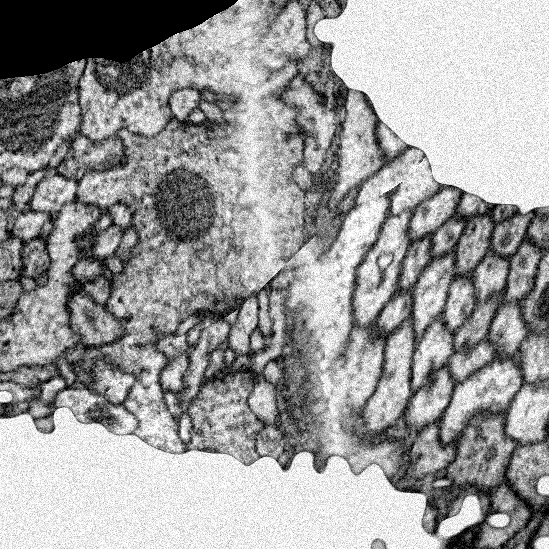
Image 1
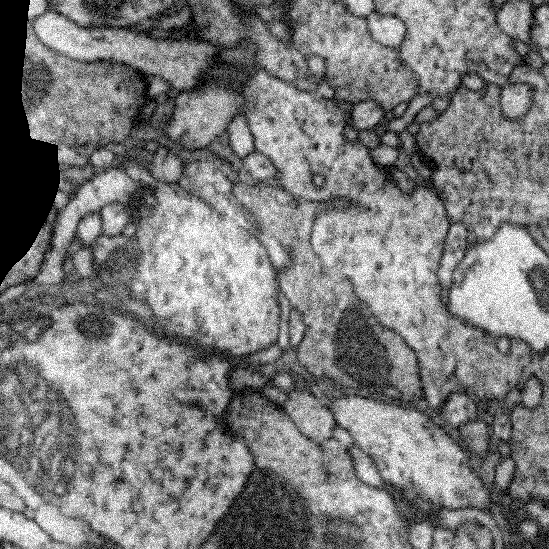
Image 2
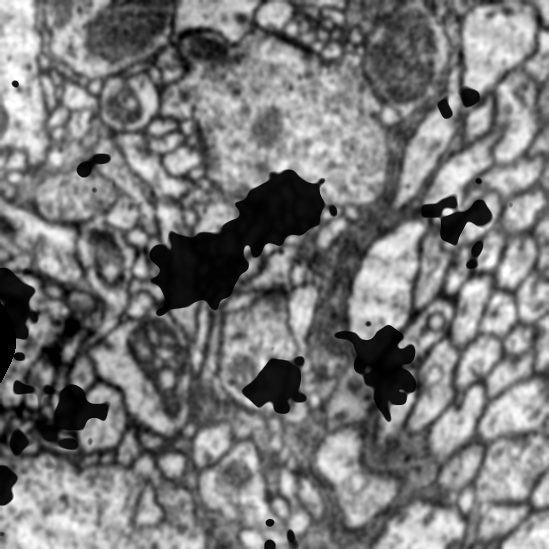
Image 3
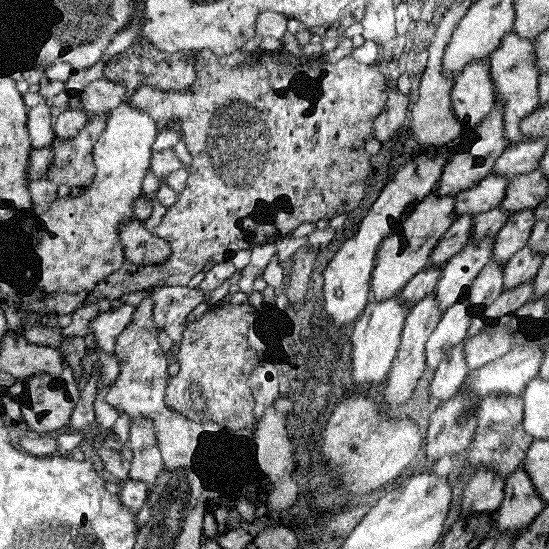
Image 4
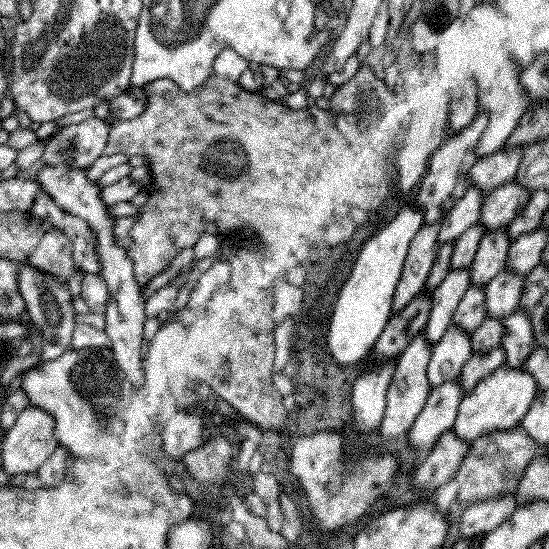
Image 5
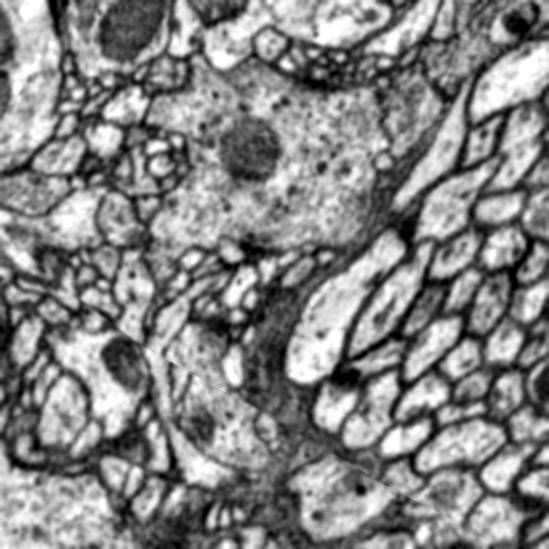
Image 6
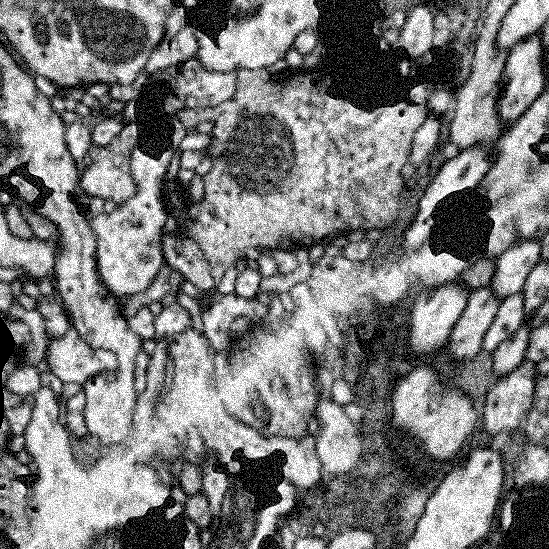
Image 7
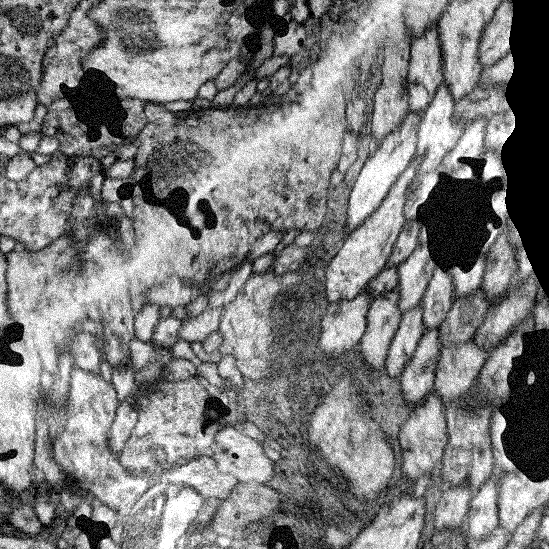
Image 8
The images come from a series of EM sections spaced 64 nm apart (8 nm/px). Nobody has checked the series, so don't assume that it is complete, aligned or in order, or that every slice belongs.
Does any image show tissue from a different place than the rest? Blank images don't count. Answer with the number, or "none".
2

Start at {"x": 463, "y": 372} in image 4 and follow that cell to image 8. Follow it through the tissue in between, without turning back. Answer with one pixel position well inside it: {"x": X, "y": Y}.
{"x": 420, "y": 376}

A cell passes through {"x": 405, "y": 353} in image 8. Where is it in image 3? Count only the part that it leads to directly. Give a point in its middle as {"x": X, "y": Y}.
{"x": 484, "y": 352}

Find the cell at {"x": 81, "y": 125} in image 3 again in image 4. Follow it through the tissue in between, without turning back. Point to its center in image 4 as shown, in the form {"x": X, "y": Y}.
{"x": 80, "y": 80}

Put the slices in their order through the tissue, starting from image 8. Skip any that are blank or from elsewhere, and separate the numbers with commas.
8, 7, 4, 1, 6, 5, 3

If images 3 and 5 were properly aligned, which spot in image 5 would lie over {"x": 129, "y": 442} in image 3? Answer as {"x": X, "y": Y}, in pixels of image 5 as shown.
{"x": 54, "y": 471}

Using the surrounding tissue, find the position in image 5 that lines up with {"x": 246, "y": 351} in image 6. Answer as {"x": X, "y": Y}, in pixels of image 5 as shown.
{"x": 298, "y": 318}

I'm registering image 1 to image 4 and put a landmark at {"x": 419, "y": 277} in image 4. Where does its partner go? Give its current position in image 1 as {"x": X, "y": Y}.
{"x": 397, "y": 291}

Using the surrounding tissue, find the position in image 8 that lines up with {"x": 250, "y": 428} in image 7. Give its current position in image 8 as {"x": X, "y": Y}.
{"x": 148, "y": 465}

